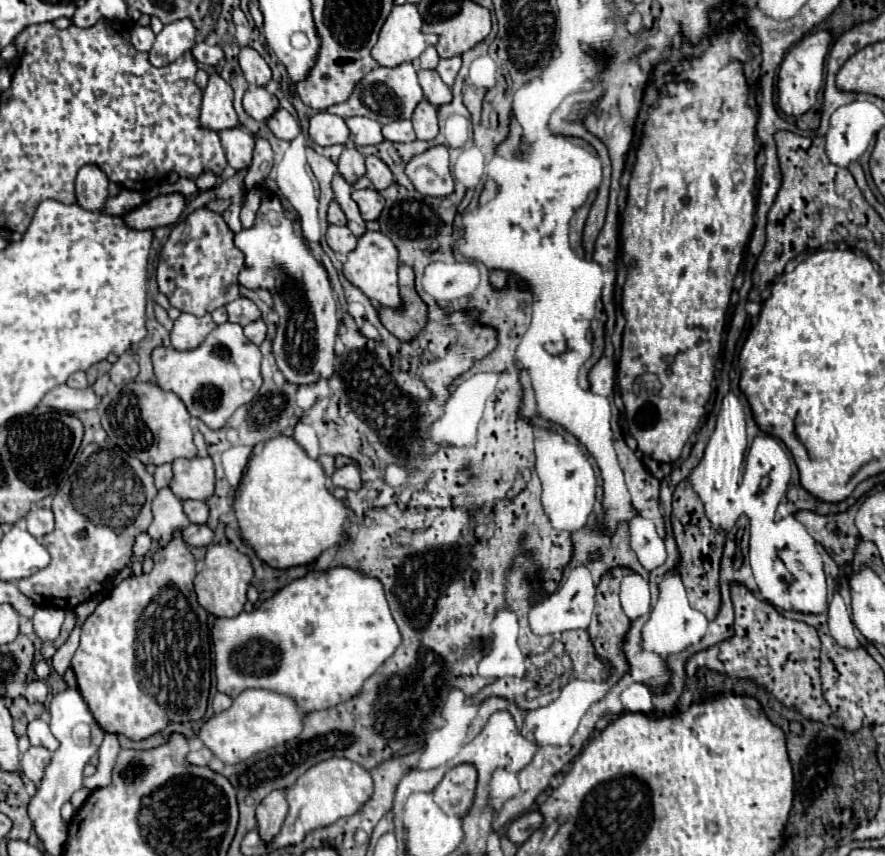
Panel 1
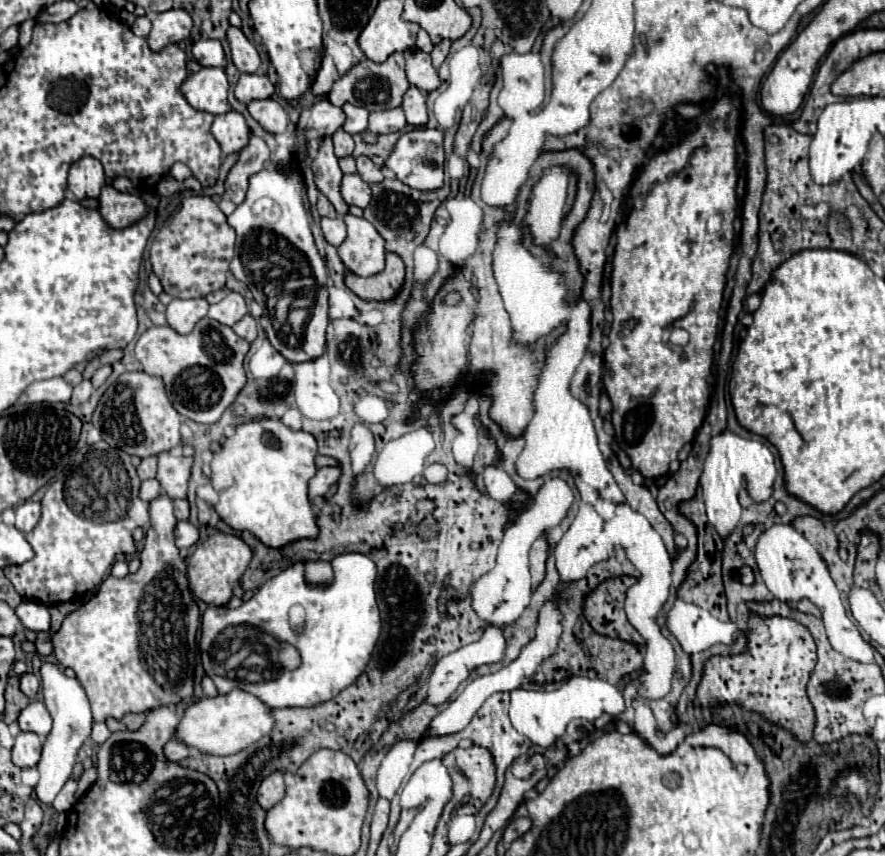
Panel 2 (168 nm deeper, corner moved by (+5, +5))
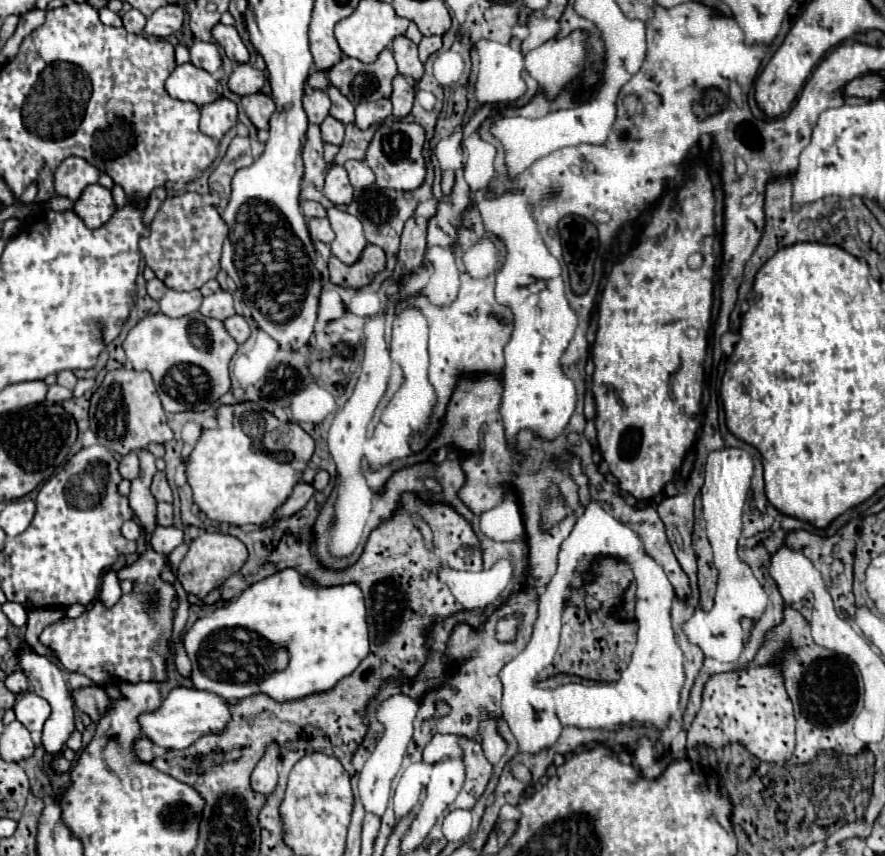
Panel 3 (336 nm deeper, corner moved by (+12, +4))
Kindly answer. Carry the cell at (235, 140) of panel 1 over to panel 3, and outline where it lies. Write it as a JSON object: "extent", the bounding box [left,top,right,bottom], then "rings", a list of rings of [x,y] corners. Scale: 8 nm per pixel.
{"extent":[200,98,236,140],"rings":[[[218,98],[212,104],[204,104],[200,110],[200,130],[214,140],[222,140],[222,136],[236,124],[236,104],[228,98]]]}

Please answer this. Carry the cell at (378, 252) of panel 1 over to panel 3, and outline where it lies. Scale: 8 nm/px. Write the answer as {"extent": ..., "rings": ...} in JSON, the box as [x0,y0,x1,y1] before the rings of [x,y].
{"extent":[326,206,368,264],"rings":[[[332,206],[326,212],[328,212],[328,220],[332,224],[332,230],[336,232],[336,238],[330,246],[332,254],[338,256],[346,264],[354,264],[360,258],[364,244],[368,244],[364,240],[360,220],[356,220],[356,216],[348,214],[346,210],[342,210],[338,206]]]}

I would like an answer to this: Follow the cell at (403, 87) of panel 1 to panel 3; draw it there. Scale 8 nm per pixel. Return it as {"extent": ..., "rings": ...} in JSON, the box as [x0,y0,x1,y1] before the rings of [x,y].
{"extent":[330,48,398,104],"rings":[[[384,48],[376,62],[364,64],[356,58],[342,58],[330,68],[330,86],[336,84],[352,104],[374,102],[392,94],[392,78],[398,74],[390,48]]]}

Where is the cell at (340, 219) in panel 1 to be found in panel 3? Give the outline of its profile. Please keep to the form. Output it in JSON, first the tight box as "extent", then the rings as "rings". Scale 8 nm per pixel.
{"extent":[300,200,326,218],"rings":[[[306,200],[306,202],[302,202],[300,206],[302,206],[302,212],[304,212],[306,218],[314,218],[314,216],[316,216],[316,218],[324,218],[324,216],[326,216],[324,206],[318,204],[318,202],[310,202],[310,200]]]}

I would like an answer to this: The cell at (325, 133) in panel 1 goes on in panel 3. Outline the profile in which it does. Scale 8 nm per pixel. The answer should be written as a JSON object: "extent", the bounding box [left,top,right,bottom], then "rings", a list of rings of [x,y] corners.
{"extent":[304,90,330,124],"rings":[[[312,90],[310,94],[304,94],[304,110],[310,124],[320,124],[328,116],[328,108],[330,100],[324,90]]]}

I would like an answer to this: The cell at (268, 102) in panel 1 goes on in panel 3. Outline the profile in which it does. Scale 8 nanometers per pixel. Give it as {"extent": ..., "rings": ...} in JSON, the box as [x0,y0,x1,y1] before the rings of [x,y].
{"extent":[228,64,264,96],"rings":[[[236,64],[234,66],[234,72],[228,80],[228,86],[234,94],[238,96],[246,96],[246,94],[254,94],[258,92],[262,86],[264,86],[264,74],[262,70],[254,68],[252,64]]]}

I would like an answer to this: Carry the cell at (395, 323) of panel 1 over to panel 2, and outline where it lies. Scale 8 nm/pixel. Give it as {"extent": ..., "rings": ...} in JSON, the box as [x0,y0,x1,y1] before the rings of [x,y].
{"extent":[345,253,405,301],"rings":[[[387,253],[387,265],[379,275],[373,277],[357,277],[353,273],[345,275],[347,287],[361,297],[363,301],[391,301],[403,287],[405,281],[405,265],[395,253]]]}

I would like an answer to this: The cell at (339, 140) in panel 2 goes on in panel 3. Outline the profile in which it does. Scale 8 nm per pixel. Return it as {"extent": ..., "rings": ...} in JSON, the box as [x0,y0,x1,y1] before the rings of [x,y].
{"extent":[320,116,344,146],"rings":[[[328,116],[322,124],[320,124],[320,132],[322,132],[322,140],[340,146],[344,140],[344,124],[332,116]]]}

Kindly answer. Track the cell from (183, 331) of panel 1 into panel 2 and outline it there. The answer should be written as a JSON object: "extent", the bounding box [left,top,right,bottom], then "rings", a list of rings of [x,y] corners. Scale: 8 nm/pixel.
{"extent":[167,299,209,335],"rings":[[[173,299],[167,305],[167,323],[179,335],[187,335],[207,315],[207,309],[209,303],[205,299]]]}

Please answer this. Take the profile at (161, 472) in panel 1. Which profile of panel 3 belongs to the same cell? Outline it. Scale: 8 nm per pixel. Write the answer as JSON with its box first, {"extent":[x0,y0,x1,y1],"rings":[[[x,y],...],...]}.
{"extent":[118,452,140,480],"rings":[[[130,452],[130,454],[126,454],[126,456],[120,460],[118,472],[120,472],[122,478],[134,480],[134,478],[138,476],[138,470],[140,470],[140,464],[138,464],[138,454],[136,454],[136,452]]]}

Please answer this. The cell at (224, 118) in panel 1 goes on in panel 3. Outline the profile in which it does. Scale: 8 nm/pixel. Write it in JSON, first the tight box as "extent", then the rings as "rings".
{"extent":[166,62,218,106],"rings":[[[192,62],[176,66],[166,80],[166,90],[172,98],[194,102],[198,106],[210,104],[218,98],[216,86],[218,82]]]}

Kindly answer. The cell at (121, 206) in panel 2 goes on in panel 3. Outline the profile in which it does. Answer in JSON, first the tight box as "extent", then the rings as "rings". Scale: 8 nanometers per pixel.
{"extent":[72,184,116,228],"rings":[[[92,184],[84,188],[80,198],[74,202],[72,210],[82,218],[82,222],[88,228],[100,228],[110,220],[112,212],[116,210],[116,204],[108,188],[100,184]]]}

